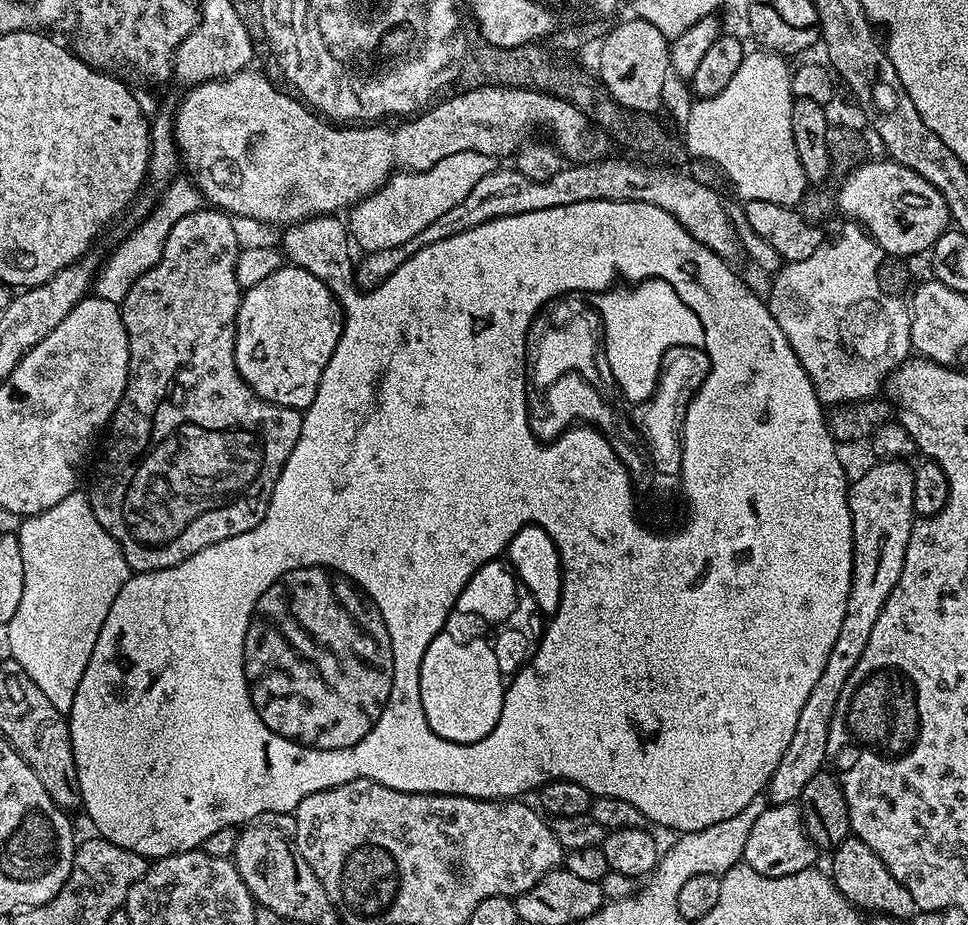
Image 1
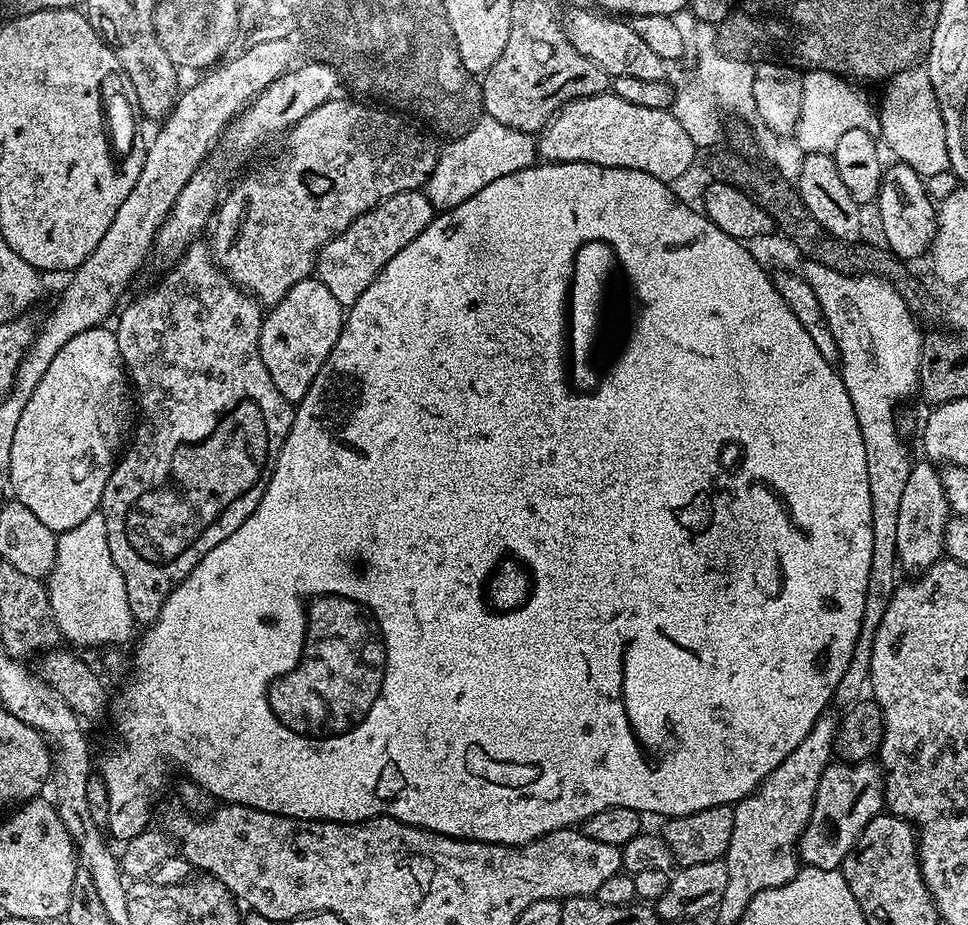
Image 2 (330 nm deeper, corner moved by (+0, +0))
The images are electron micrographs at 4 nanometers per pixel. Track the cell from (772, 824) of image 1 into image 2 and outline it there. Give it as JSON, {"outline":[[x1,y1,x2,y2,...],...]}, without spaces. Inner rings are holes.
{"outline":[[863,760,857,764,833,762,818,782,818,794,810,814,810,822,800,836,801,861,818,870,837,870,858,842,862,830,875,816,885,811,884,774,879,763]]}

